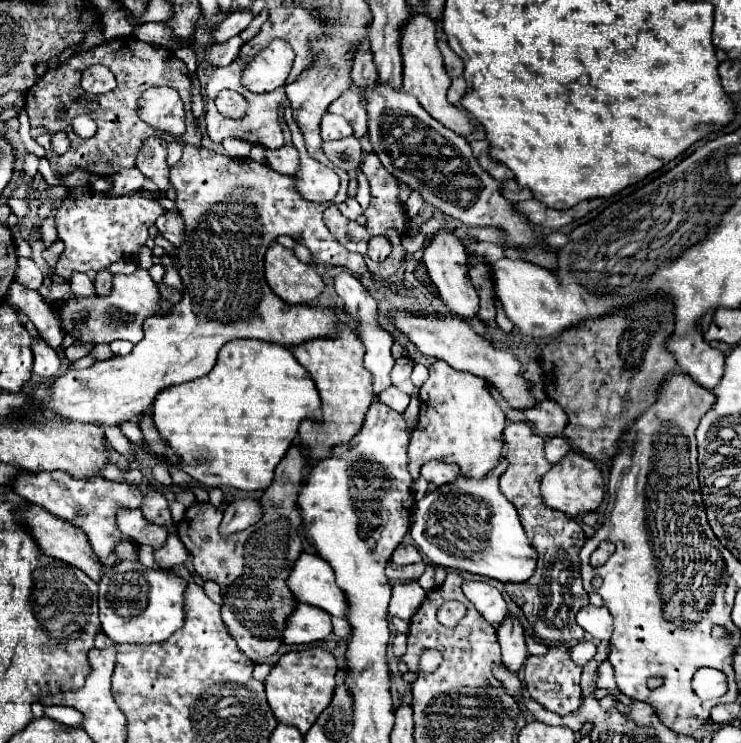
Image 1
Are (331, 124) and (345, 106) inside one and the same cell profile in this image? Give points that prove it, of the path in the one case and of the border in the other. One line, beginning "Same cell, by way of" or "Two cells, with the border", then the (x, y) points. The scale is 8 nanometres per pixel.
Two cells, with the border (327, 112), (344, 117), (351, 124), (353, 130), (352, 136)

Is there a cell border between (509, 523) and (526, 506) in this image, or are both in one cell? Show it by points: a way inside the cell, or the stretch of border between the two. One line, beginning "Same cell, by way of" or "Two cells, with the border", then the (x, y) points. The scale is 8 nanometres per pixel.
Two cells, with the border (503, 457), (508, 461), (508, 467), (499, 479), (499, 489), (515, 506), (525, 533), (530, 539), (530, 544), (537, 552), (538, 559), (534, 572)

